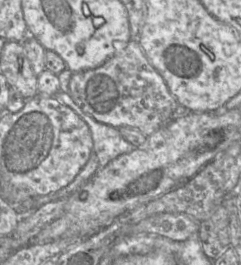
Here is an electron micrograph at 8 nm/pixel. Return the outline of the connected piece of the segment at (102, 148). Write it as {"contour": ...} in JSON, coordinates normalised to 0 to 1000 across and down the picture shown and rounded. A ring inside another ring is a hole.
{"contour":[[[241,347],[220,366],[295,408],[361,464],[386,525],[386,574],[407,596],[415,634],[432,634],[498,585],[539,577],[564,562],[552,543],[535,540],[502,513],[490,483],[415,464],[357,430],[303,381],[286,351]]]}

